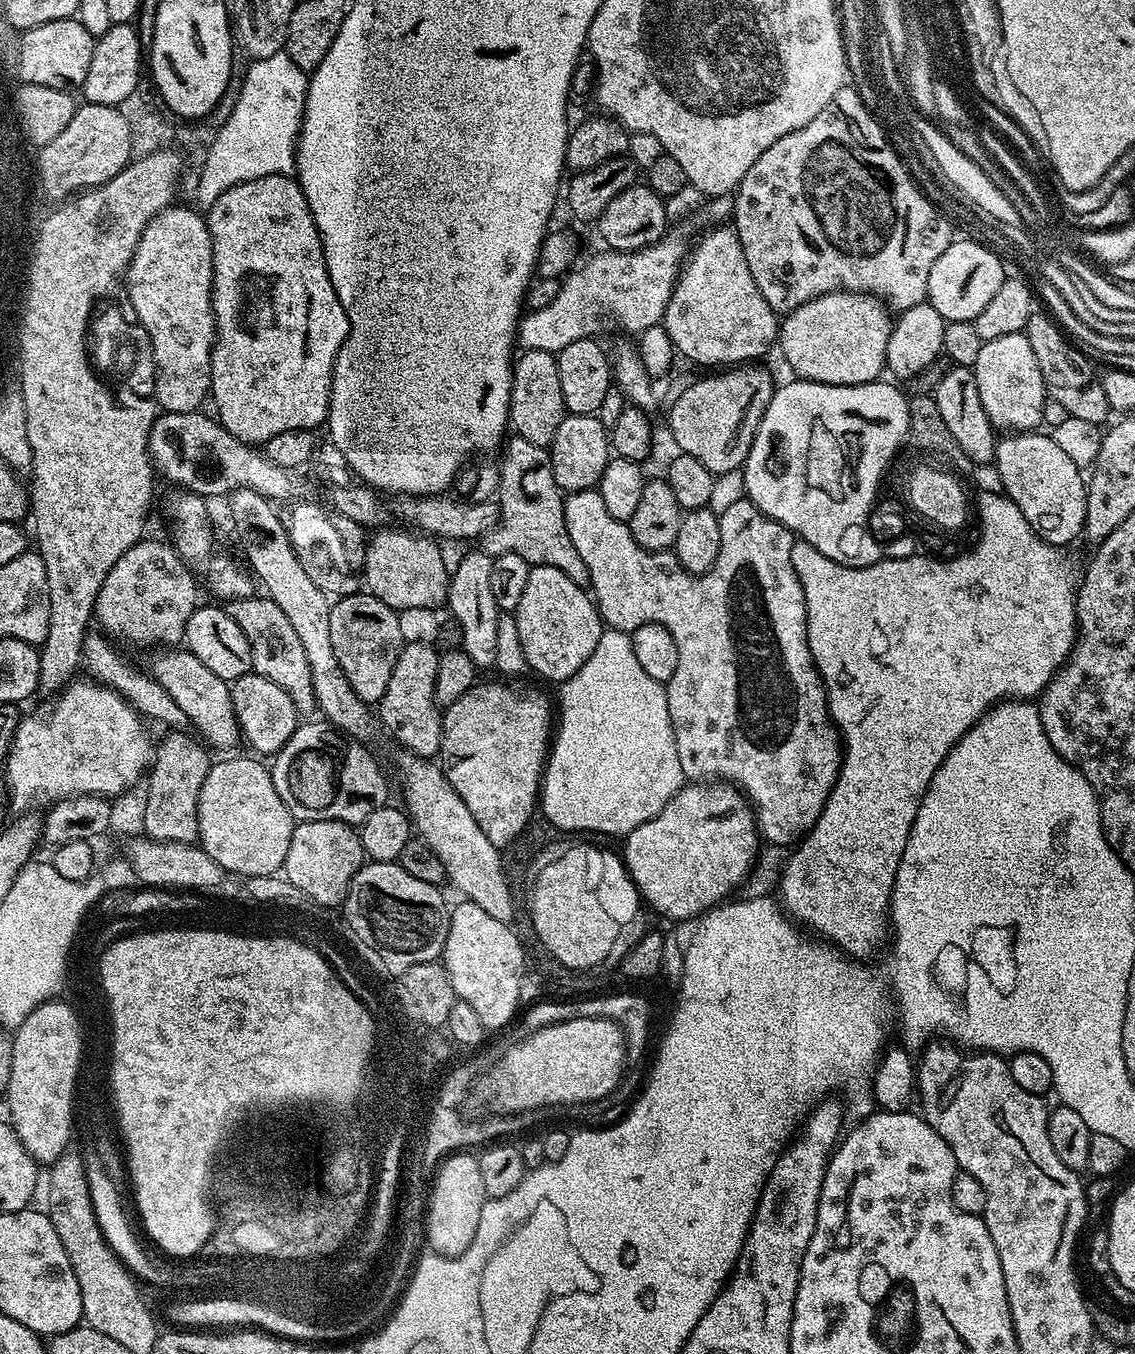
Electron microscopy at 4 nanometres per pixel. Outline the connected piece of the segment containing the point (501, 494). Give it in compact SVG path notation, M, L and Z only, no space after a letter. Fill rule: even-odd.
M518 435L507 441L507 448L504 466L498 470L498 523L484 533L483 551L493 558L504 552L517 552L526 558L528 564L562 570L570 582L587 589L586 562L582 562L582 554L574 550L574 542L570 542L564 513L566 496L558 482L554 482L549 449L534 446L534 442L526 442L526 438Z

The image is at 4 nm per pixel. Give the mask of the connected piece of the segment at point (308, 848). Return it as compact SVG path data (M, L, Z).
M307 820L292 829L282 872L305 897L320 906L336 908L348 895L349 884L363 862L359 833L351 825L336 820Z

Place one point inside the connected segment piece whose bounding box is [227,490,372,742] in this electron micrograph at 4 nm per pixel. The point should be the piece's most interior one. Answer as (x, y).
(267, 545)

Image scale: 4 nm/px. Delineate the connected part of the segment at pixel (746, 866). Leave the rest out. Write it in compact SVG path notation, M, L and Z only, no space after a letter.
M739 791L725 794L724 800L728 804L720 804L716 796L709 800L696 796L688 804L686 792L677 792L656 817L628 833L623 841L622 860L641 897L647 903L649 900L662 915L669 916L672 920L703 917L705 912L717 907L718 902L731 897L732 888L739 889L749 877L750 869L756 863L762 848L753 809Z

